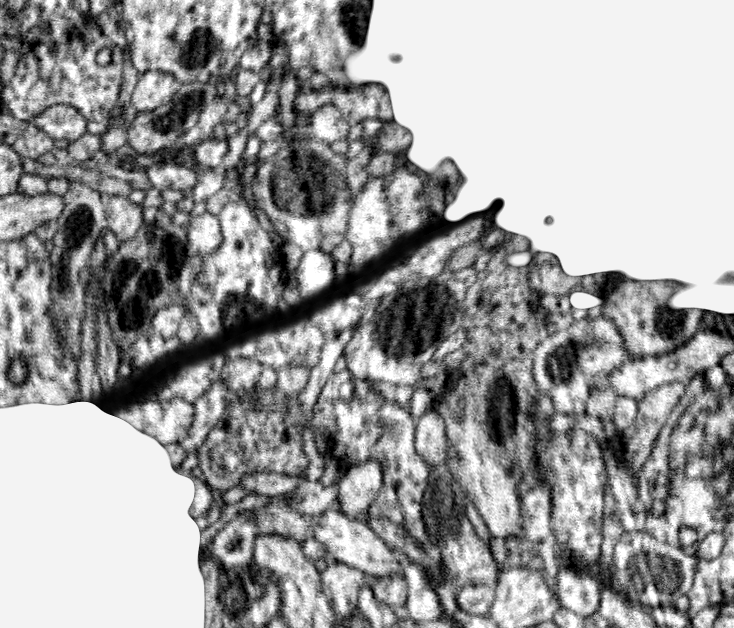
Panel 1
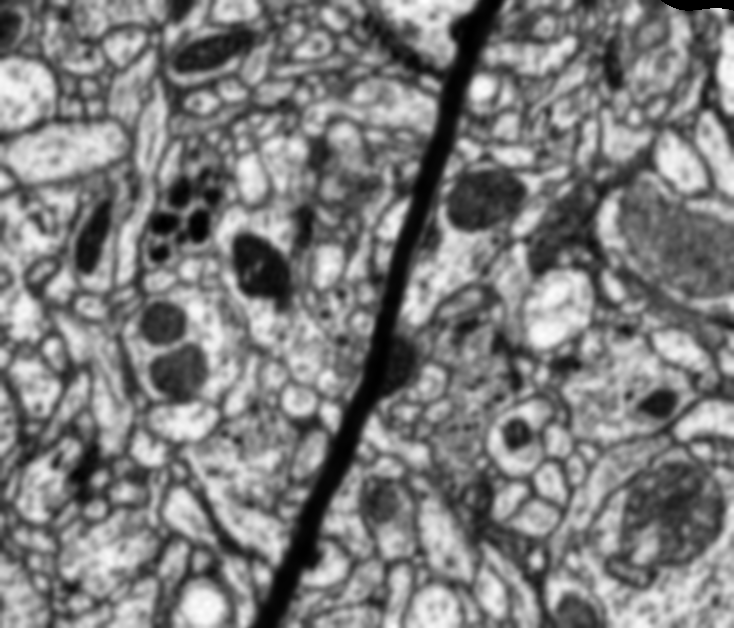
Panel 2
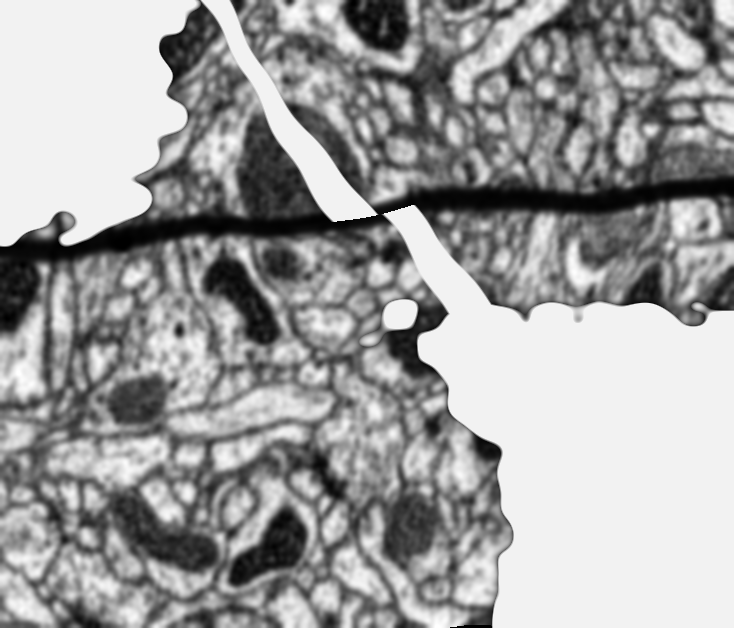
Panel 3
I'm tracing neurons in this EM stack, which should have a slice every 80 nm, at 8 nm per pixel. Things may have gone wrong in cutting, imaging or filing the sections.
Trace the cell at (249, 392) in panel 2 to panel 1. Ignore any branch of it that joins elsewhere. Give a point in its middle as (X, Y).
(218, 399)

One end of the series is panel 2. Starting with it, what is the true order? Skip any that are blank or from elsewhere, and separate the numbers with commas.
2, 1, 3

